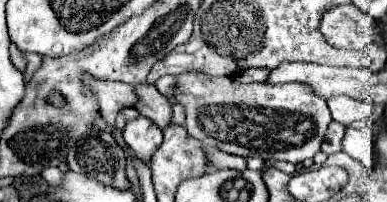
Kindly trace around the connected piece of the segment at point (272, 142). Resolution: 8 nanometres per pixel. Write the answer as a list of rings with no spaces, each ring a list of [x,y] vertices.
[[[190,71],[176,77],[172,103],[184,107],[186,129],[192,137],[202,141],[204,147],[220,149],[224,153],[240,157],[262,157],[264,161],[278,159],[294,165],[312,159],[320,151],[320,143],[332,121],[326,99],[314,95],[310,85],[302,83],[238,83],[234,81],[234,77],[206,77],[204,73]]]

